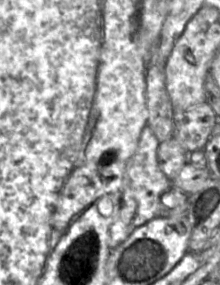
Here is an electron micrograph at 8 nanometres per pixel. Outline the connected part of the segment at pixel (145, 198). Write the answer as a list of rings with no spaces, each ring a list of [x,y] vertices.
[[[147,125],[143,128],[137,149],[128,160],[123,177],[123,193],[117,219],[110,227],[110,248],[124,242],[139,226],[157,217],[159,200],[172,187],[172,181],[160,170],[157,163],[157,149],[160,142]]]

